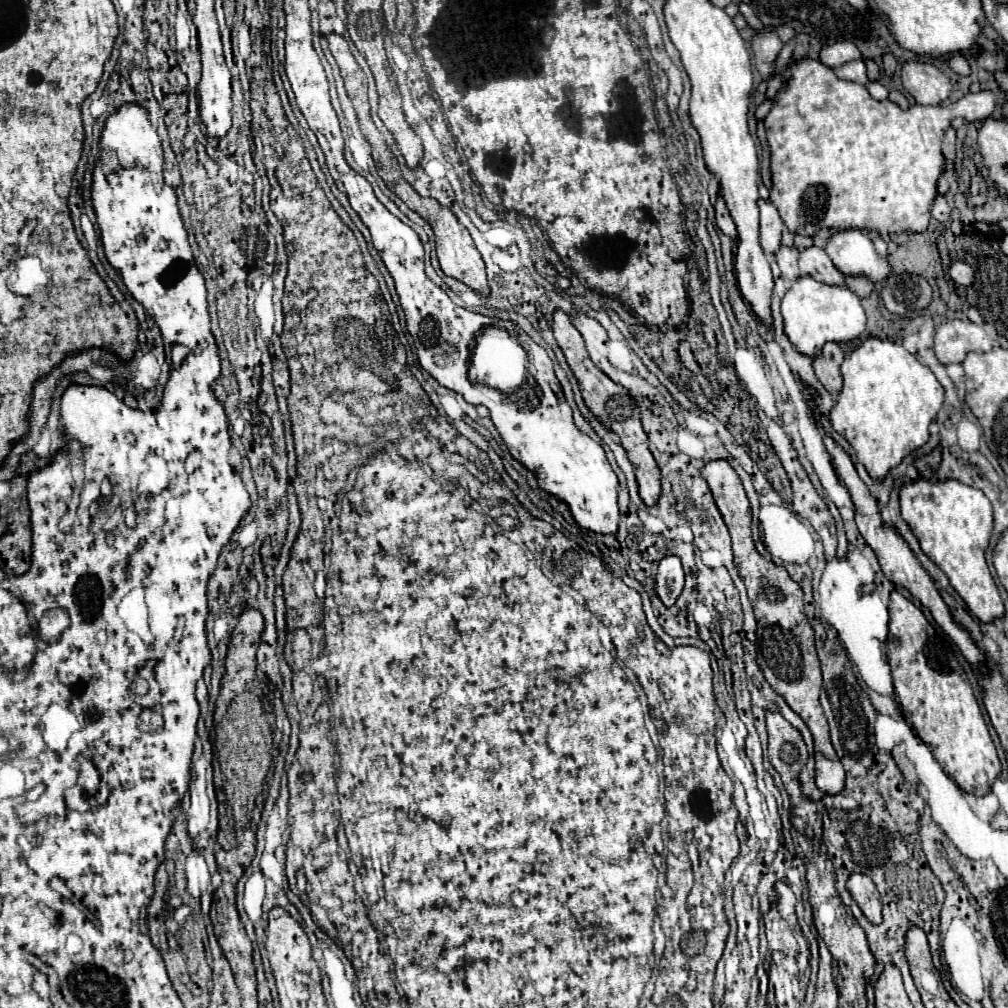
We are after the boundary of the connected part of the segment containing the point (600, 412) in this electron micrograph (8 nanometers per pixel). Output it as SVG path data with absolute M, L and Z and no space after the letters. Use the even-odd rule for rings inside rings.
M556 310L554 312L554 324L552 324L552 330L554 330L554 338L558 340L558 346L562 348L566 360L568 360L568 366L572 368L578 384L580 384L580 390L582 390L582 396L584 396L584 402L586 406L592 410L592 414L610 430L614 430L620 438L622 438L622 446L624 450L628 452L628 458L636 470L636 480L638 480L638 488L640 488L640 498L644 500L646 506L654 506L660 498L660 468L654 460L654 456L650 454L650 448L648 448L648 440L646 440L646 432L642 430L642 422L640 422L640 410L638 410L638 404L630 398L630 394L626 392L624 386L612 382L600 368L594 366L594 362L590 360L588 356L588 350L584 346L584 338L582 334L574 328L574 324L570 322L568 314L564 314L562 310Z

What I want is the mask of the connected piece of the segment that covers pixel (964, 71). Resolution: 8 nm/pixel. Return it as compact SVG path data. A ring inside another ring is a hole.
M953 53L947 61L948 66L961 76L968 76L971 74L971 68L965 57L958 53Z

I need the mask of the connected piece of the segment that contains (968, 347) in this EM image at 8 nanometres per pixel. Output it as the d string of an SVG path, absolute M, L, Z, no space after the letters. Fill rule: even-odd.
M948 320L936 328L934 350L942 364L964 362L968 352L988 352L994 348L994 340L982 326L962 320Z

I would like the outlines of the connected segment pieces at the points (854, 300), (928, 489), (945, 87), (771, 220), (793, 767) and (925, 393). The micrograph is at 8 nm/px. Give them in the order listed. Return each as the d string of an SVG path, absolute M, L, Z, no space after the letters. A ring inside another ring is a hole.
M804 274L794 280L790 290L782 298L784 332L790 342L806 356L814 358L820 354L824 342L848 342L864 332L866 314L862 300L848 286L830 286Z
M954 478L926 480L902 484L900 488L902 518L912 528L922 552L948 576L954 590L968 604L970 612L980 622L994 622L1004 616L1004 606L988 570L984 550L992 534L992 504L982 490L966 486Z
M904 62L902 84L918 104L942 104L950 94L950 80L930 62Z
M760 200L760 242L766 254L776 254L780 248L780 236L784 222L772 202Z
M766 712L766 728L768 728L768 758L772 766L780 772L786 792L790 794L792 806L808 800L800 790L798 774L802 766L808 762L808 750L802 740L802 734L784 720L778 712Z
M868 336L842 362L844 386L830 412L832 426L856 450L874 480L898 466L906 454L928 442L928 426L944 404L944 388L934 372L900 342Z

